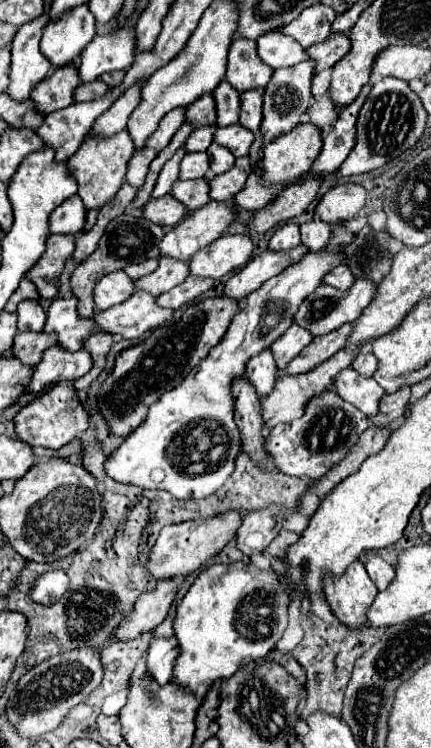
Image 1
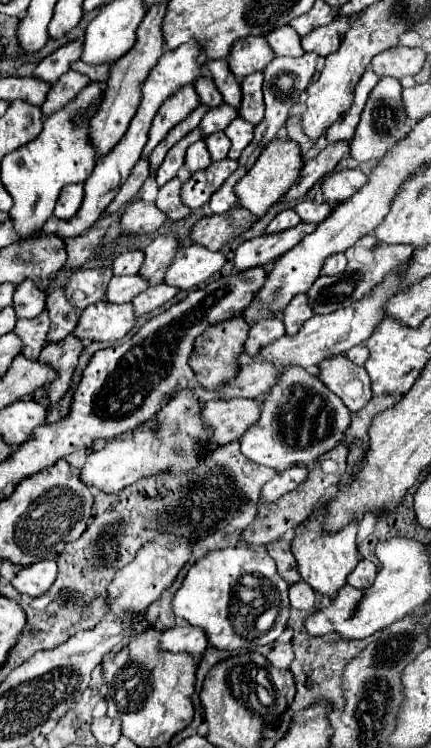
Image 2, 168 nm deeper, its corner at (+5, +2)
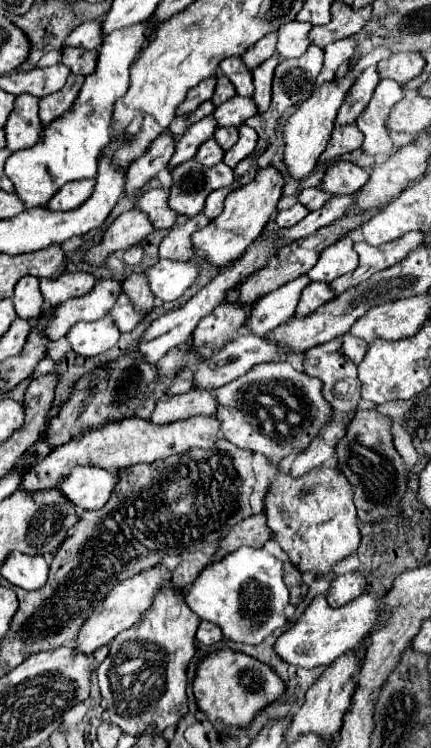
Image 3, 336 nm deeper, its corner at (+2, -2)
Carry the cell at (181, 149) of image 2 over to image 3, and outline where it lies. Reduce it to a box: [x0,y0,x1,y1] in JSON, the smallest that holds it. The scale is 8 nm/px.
[169,114,217,170]

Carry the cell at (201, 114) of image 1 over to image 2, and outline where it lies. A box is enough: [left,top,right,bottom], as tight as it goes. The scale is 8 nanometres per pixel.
[194,76,222,108]

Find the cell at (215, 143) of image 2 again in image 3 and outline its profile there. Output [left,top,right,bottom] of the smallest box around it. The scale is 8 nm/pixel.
[213,126,239,150]

